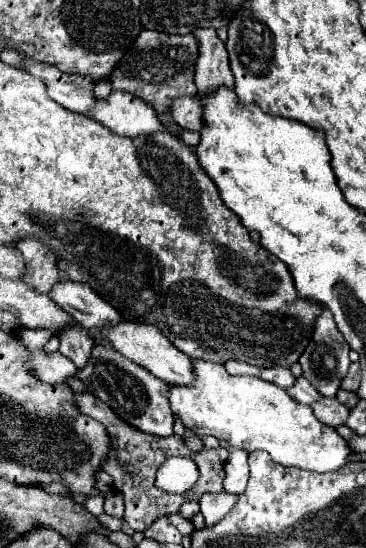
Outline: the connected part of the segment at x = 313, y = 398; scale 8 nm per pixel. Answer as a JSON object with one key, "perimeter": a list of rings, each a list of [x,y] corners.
{"perimeter":[[[298,377],[296,385],[288,393],[290,393],[292,399],[296,399],[300,403],[306,403],[306,405],[314,405],[316,401],[320,401],[324,397],[306,377]]]}

